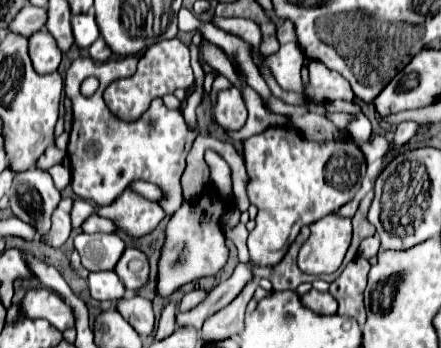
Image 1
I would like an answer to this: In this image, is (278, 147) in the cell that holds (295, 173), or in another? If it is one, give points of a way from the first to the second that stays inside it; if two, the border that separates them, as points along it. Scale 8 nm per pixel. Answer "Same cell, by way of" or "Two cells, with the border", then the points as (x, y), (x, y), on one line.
Same cell, by way of (287, 160)

